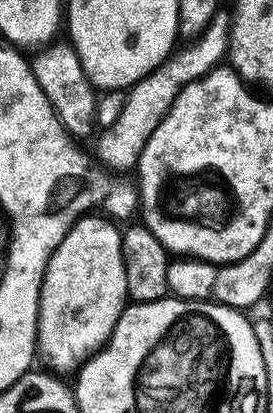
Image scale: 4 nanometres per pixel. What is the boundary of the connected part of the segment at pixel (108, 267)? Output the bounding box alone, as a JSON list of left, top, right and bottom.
[37,216,128,374]

